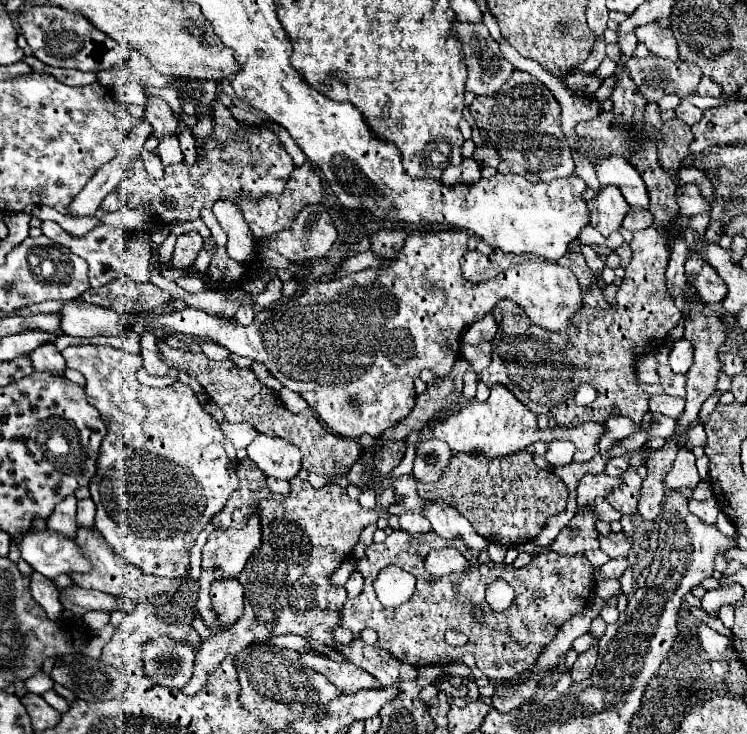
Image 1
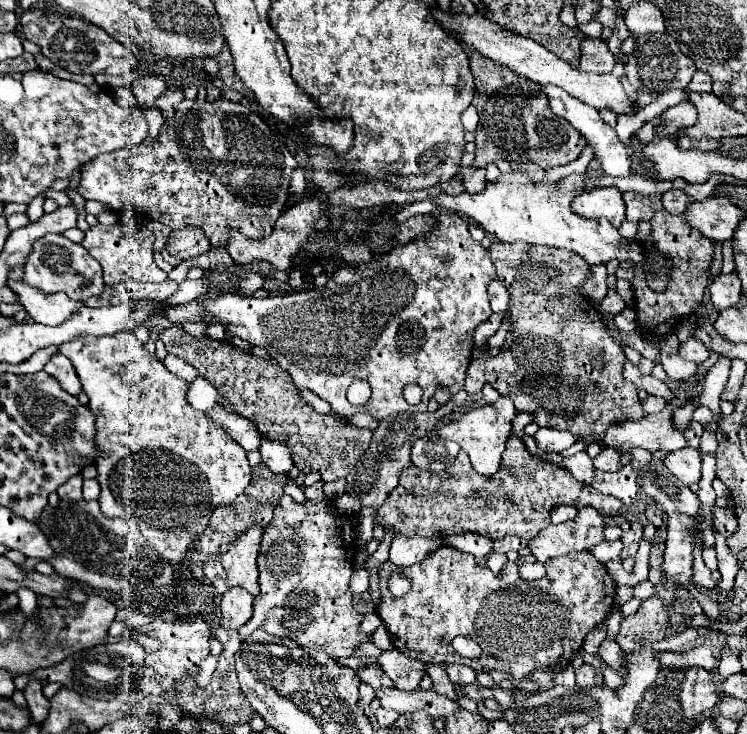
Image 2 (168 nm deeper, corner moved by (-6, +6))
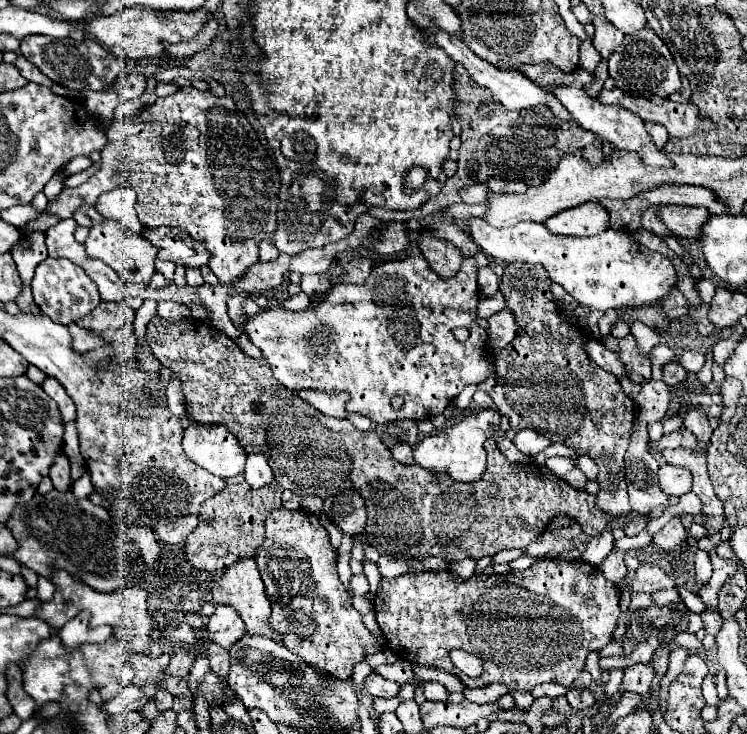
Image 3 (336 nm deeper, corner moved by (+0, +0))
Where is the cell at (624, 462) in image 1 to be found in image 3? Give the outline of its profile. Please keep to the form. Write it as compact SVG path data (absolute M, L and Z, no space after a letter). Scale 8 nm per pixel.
M580 455L578 459L576 459L576 465L584 471L584 475L592 481L592 479L596 479L596 475L598 475L598 469L596 469L596 463L588 457L588 455Z

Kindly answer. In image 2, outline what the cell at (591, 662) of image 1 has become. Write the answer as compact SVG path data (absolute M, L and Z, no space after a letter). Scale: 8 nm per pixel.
M584 663L576 669L576 683L580 687L594 687L594 685L600 685L602 683L602 673L598 669L594 669L592 665Z

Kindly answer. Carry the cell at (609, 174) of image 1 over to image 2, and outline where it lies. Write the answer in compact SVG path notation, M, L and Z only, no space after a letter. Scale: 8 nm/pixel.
M540 87L542 93L550 99L550 107L556 115L564 117L580 135L586 137L586 143L594 149L594 157L602 163L602 171L606 175L618 175L618 177L624 177L624 175L634 175L632 173L632 167L630 167L630 157L626 155L626 145L618 139L616 131L602 121L602 117L598 115L598 111L582 101L578 101L576 97L572 97L570 93L566 93L564 89L558 89L558 87Z

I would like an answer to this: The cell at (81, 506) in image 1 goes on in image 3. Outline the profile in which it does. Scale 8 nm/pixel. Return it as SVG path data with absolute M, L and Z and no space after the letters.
M86 471L78 481L72 483L72 493L76 493L78 499L87 498L92 491L94 491L94 489L92 489L92 481L90 481L88 471Z

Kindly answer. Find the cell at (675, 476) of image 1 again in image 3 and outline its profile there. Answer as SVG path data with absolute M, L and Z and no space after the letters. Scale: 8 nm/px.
M662 463L658 469L658 483L660 483L660 489L664 489L664 493L680 497L690 491L692 475L688 473L688 469L682 469L670 463Z

